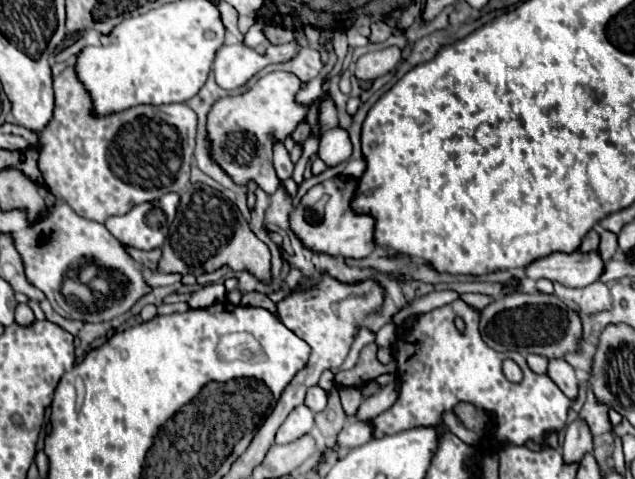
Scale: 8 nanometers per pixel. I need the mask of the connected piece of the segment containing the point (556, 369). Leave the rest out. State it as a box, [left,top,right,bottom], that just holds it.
[547,359,577,399]

